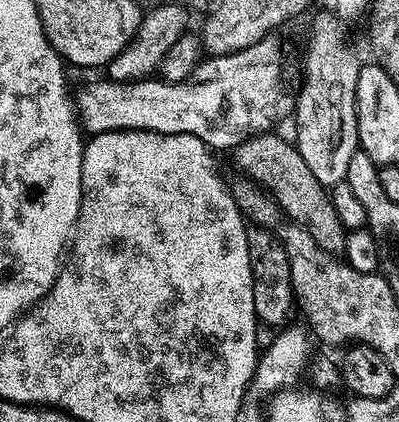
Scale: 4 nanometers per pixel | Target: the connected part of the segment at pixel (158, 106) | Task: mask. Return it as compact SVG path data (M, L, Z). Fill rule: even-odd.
M270 34L247 46L237 53L226 56L209 56L202 59L196 70L183 82L169 84L160 78L146 78L132 82L122 82L102 78L94 84L89 84L81 93L75 96L75 116L80 127L86 133L122 132L123 130L147 130L159 134L191 134L199 138L210 149L229 148L235 150L244 140L252 136L269 134L280 120L294 115L295 92L289 89L285 81L285 52L276 40L277 36Z

